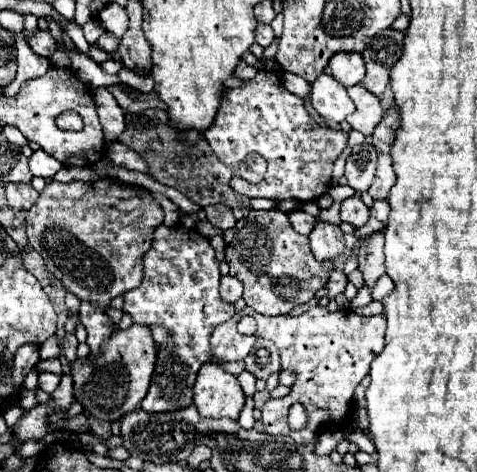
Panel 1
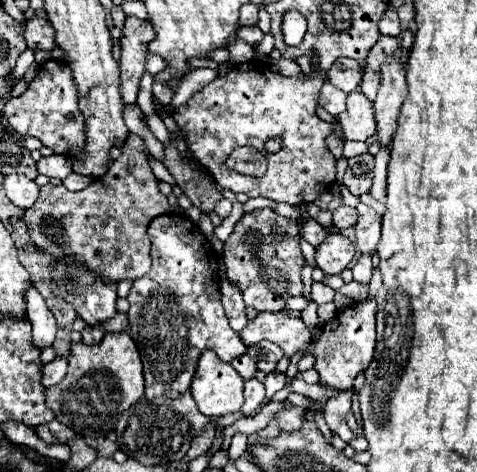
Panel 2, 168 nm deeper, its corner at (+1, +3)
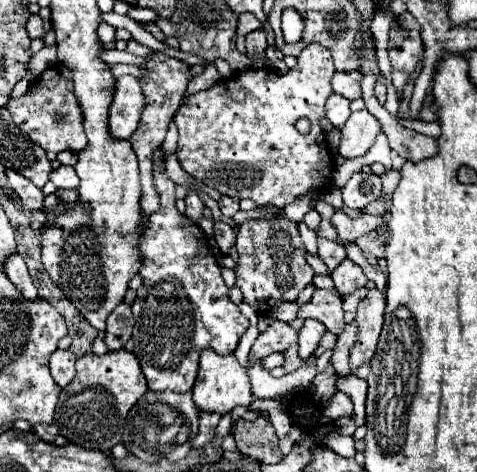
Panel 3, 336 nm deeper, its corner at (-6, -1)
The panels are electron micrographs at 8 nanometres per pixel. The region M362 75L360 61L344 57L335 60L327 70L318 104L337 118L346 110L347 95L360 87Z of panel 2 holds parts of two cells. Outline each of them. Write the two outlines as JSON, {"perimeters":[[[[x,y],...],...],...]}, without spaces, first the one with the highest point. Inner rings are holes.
{"perimeters":[[[[343,57],[335,60],[328,68],[326,81],[348,95],[358,90],[362,82],[362,75],[360,61]]],[[[326,81],[321,87],[318,104],[321,104],[327,112],[337,118],[346,110],[347,94]]]]}

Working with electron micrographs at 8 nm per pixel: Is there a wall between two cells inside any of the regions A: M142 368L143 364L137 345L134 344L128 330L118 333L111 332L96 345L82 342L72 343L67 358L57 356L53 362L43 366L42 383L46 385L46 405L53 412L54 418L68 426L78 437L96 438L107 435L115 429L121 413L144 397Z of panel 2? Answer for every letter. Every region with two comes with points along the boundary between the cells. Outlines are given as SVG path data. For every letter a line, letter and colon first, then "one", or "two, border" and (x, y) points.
A: two, border (66, 358), (66, 374), (57, 384), (46, 388)

